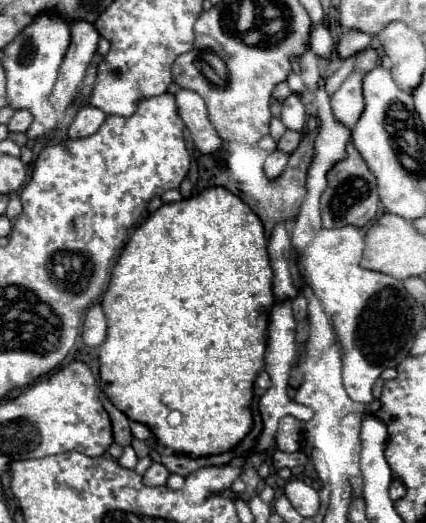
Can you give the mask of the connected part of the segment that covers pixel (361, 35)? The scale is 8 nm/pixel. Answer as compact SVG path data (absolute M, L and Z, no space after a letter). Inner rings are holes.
M346 30L342 34L342 38L338 40L336 44L336 52L340 58L348 58L348 56L354 56L356 52L362 52L366 50L370 44L372 44L372 36L366 34L366 32L358 32L358 30Z

